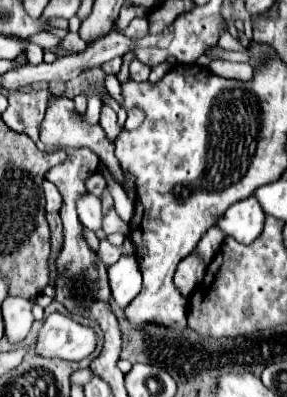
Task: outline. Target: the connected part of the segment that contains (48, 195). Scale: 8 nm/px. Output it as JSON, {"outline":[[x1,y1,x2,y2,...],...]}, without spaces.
{"outline":[[45,180,43,182,43,192,45,192,45,202,47,202,45,210,51,212,51,214,57,214,59,208,61,208,61,194,59,194,59,190,49,180]]}

